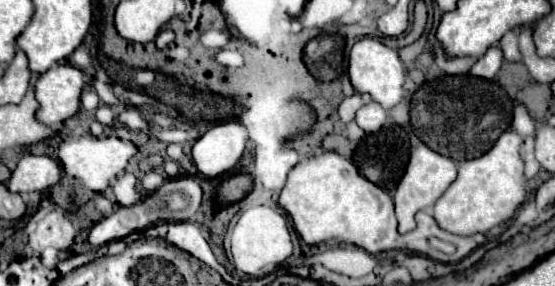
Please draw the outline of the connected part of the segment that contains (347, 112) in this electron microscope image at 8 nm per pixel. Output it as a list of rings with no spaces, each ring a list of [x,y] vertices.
[[[355,92],[355,94],[349,96],[349,98],[345,98],[345,100],[339,104],[341,122],[343,122],[343,124],[351,122],[351,120],[355,118],[355,112],[357,112],[361,106],[369,104],[369,102],[371,102],[371,96],[369,96],[369,94],[359,94],[359,92]]]

